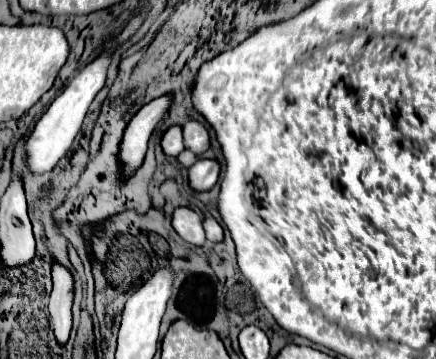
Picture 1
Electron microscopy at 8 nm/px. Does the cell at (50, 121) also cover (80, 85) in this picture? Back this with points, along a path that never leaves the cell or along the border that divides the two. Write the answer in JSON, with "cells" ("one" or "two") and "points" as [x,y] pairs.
{"cells":"one","points":[[70,104]]}

